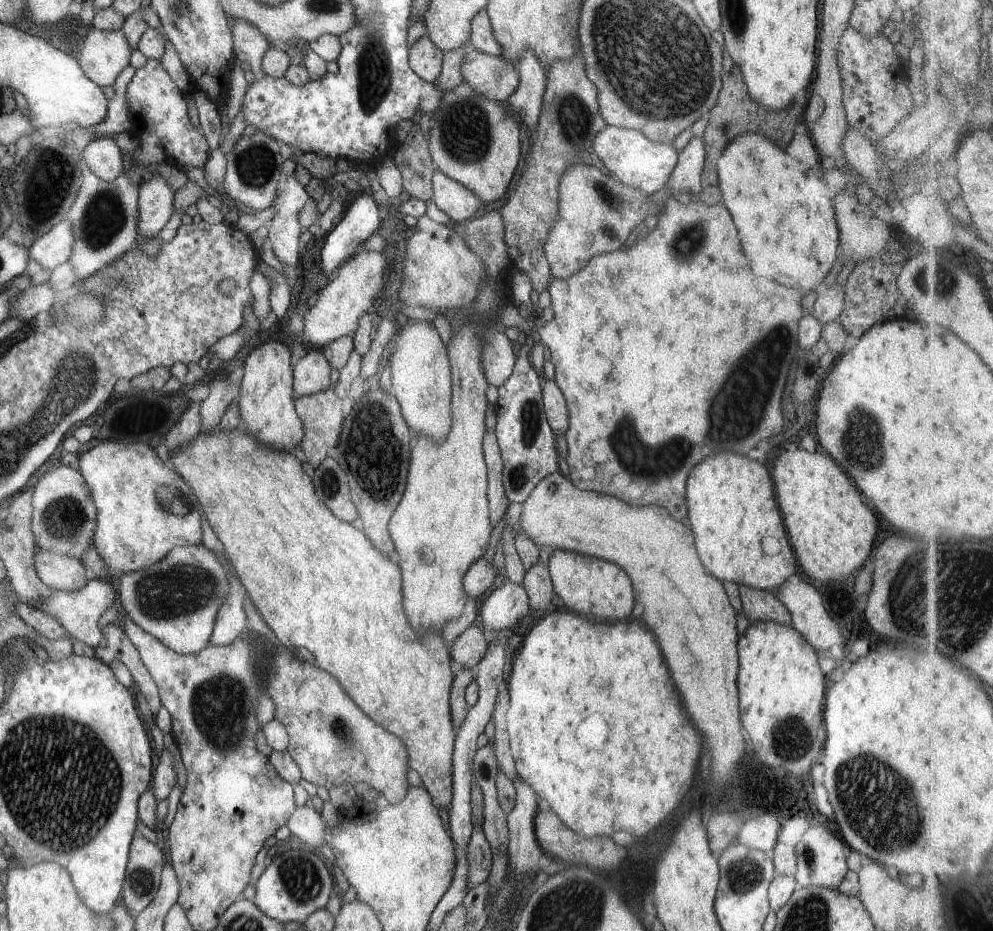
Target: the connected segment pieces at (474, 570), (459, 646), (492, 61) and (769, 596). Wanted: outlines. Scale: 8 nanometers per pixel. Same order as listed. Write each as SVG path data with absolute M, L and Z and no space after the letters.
M483 556L479 557L461 578L463 592L468 598L482 598L494 585L497 584L497 572L493 564L486 561Z
M473 624L453 640L450 658L463 668L474 670L487 650L487 635L480 625Z
M470 49L461 64L462 81L483 98L505 103L517 88L518 72L505 58Z
M738 585L742 612L749 624L759 621L773 621L777 624L791 626L789 611L772 591L752 589Z

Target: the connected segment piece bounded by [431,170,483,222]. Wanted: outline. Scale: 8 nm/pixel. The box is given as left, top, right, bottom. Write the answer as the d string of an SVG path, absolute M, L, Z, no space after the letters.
M437 170L432 171L432 198L439 210L459 222L471 218L483 204L474 192Z

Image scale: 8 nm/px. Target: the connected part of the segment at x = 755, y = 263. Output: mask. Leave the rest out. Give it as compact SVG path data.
M755 132L741 133L729 141L723 149L723 152L716 158L715 168L718 180L717 186L719 186L719 192L721 192L721 198L723 198L723 206L729 210L729 214L733 218L733 224L735 224L739 236L741 236L741 248L743 248L743 254L745 254L745 260L747 260L751 272L755 276L761 276L761 278L767 278L767 280L775 280L777 284L783 284L783 286L791 286L793 284L793 288L797 288L803 295L811 291L819 290L822 287L823 278L831 270L831 266L833 266L833 262L837 258L839 242L838 228L833 208L833 198L836 191L833 188L829 188L823 182L820 169L812 169L797 160L797 158L791 158L785 150L781 150L771 140L767 140L765 136L761 136L761 134Z

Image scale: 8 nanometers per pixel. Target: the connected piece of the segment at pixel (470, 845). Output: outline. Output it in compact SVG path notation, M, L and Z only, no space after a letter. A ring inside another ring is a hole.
M481 825L472 828L467 843L467 888L484 882L489 876L492 864L492 854L489 843L481 829Z

